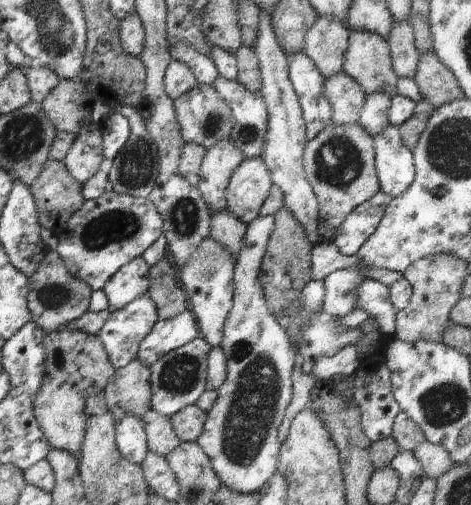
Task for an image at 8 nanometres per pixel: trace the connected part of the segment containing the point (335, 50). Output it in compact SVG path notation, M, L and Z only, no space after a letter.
M330 16L318 17L314 25L308 30L305 39L304 53L313 60L318 71L325 79L343 72L349 35L350 30L347 30L341 21L336 21Z

